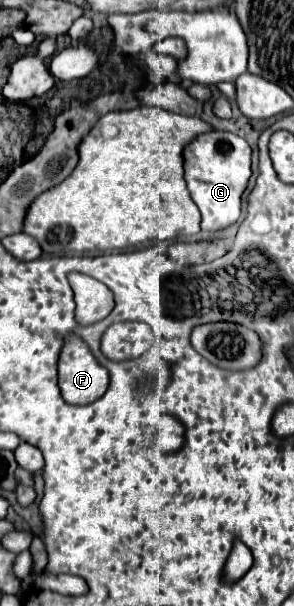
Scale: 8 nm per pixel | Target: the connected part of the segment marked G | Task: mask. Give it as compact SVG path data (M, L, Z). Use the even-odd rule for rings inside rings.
M211 130L195 136L183 150L185 182L203 216L203 230L221 230L241 214L241 194L251 176L251 148L233 132Z

